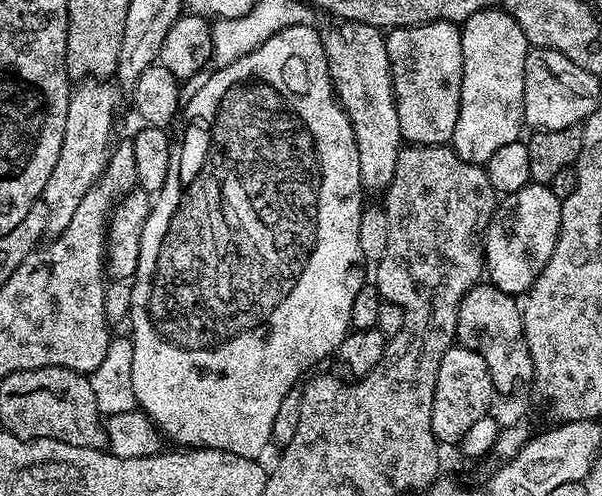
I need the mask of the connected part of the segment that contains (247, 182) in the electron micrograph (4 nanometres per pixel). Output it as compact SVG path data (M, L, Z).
M306 24L306 25L303 25L303 26L291 26L291 27L287 27L287 28L283 28L283 29L282 29L282 30L281 30L281 31L279 31L279 33L278 33L278 34L277 34L277 35L273 35L273 36L271 36L271 38L270 38L270 39L267 39L267 40L266 40L266 42L265 42L265 43L263 43L263 44L259 44L259 46L258 46L258 47L257 47L257 48L255 48L255 49L254 49L254 50L253 50L253 51L251 51L251 52L247 52L247 54L246 54L246 55L244 55L244 56L242 56L242 58L235 58L235 60L234 60L234 62L233 62L233 63L231 63L231 64L227 64L227 65L226 65L226 66L225 66L225 67L223 67L223 68L221 68L221 69L214 69L214 70L213 70L213 71L212 71L212 73L210 73L210 74L209 74L209 79L208 79L208 80L207 80L207 82L206 82L206 84L205 84L205 85L203 85L203 88L200 88L200 90L199 90L199 92L197 92L197 93L195 93L195 96L193 96L193 97L191 97L191 100L190 100L190 101L189 101L189 102L186 102L186 103L184 103L184 106L183 106L183 118L184 118L184 114L185 114L185 135L183 135L183 136L182 136L182 138L181 138L181 146L182 146L182 148L183 148L183 149L185 149L185 151L183 151L183 152L182 152L182 154L181 154L181 155L179 155L179 156L178 156L178 158L177 158L177 155L176 155L176 158L175 158L175 172L171 172L171 173L170 173L170 174L169 174L169 175L168 175L168 176L167 176L167 180L166 180L166 181L165 181L165 187L164 187L164 188L163 188L163 189L161 189L161 191L159 191L159 192L158 192L158 194L157 194L157 195L156 195L156 196L155 196L155 201L154 201L154 202L153 202L153 203L152 203L152 205L150 205L150 207L149 207L149 215L148 215L148 216L147 216L147 224L143 224L143 232L142 232L142 233L141 233L141 243L140 243L140 244L139 244L139 264L138 264L138 265L137 265L137 271L136 271L136 272L134 272L134 273L133 273L133 276L132 276L132 279L131 279L131 285L132 285L132 287L133 287L133 291L132 291L132 292L131 292L131 308L130 308L130 309L129 309L129 316L128 316L128 319L127 319L127 326L130 326L130 328L131 328L131 329L133 329L133 331L131 331L131 337L132 337L132 340L133 340L133 359L132 359L132 360L131 360L131 388L135 388L135 396L136 396L136 397L137 397L137 406L138 406L138 407L140 407L140 409L142 409L142 410L144 410L144 412L145 412L145 414L146 414L146 415L147 415L147 416L148 416L148 417L149 417L149 419L151 419L151 420L152 420L152 422L153 422L153 423L155 423L155 425L157 425L157 428L158 428L158 430L160 430L160 431L161 431L161 433L162 433L162 435L164 435L164 437L165 437L165 438L166 438L166 439L168 439L168 441L169 441L169 438L170 438L170 440L171 440L171 441L173 441L173 444L176 444L176 445L177 445L177 446L178 446L178 447L181 447L181 448L204 448L204 449L207 449L207 450L222 450L222 451L223 451L223 452L235 452L235 456L243 456L243 457L244 457L244 458L255 458L255 459L260 459L260 458L261 458L261 457L262 457L262 455L261 455L261 453L263 453L263 452L264 452L264 450L265 450L265 449L267 449L267 448L268 448L268 446L271 446L271 443L272 443L272 442L273 442L273 425L274 425L274 424L275 424L275 416L276 416L276 414L278 414L278 412L279 412L279 404L283 404L283 396L287 396L287 392L291 392L291 391L292 391L292 390L293 390L293 389L295 389L295 387L296 387L296 386L297 386L297 385L298 385L298 383L300 383L300 382L301 382L301 381L302 381L302 379L304 379L304 378L305 378L305 377L306 377L306 374L305 374L305 370L309 370L309 369L310 369L310 370L309 370L309 371L312 371L312 370L313 370L313 369L314 369L314 368L317 368L317 367L313 367L313 368L312 368L312 366L317 366L317 365L319 365L319 364L320 364L320 362L321 362L321 361L323 361L323 360L324 360L324 358L325 358L325 357L327 357L327 356L328 356L328 354L329 354L329 357L330 357L330 356L333 356L333 355L336 355L336 352L337 352L337 349L338 349L338 348L339 348L339 344L340 344L340 343L341 343L341 342L342 342L342 340L344 340L344 339L345 339L345 335L346 335L346 334L348 334L348 333L349 333L349 331L350 331L350 329L351 329L351 327L350 327L350 324L349 324L349 321L350 321L350 320L351 320L351 304L355 304L355 292L359 292L359 288L360 288L360 287L361 287L361 285L362 285L362 284L363 284L363 278L361 278L361 264L362 264L362 265L363 265L363 257L362 257L362 255L361 255L361 252L360 252L360 246L359 246L359 228L360 228L360 224L359 224L359 222L358 222L358 217L359 217L359 215L360 215L360 213L361 213L361 211L362 211L362 209L363 209L363 201L362 201L362 202L361 202L361 192L362 192L362 193L363 193L363 185L362 185L362 182L361 182L361 178L360 178L360 168L359 168L359 154L358 154L358 153L357 153L357 151L356 151L356 140L355 140L355 132L353 132L353 131L352 131L352 124L351 124L351 120L349 120L349 119L348 119L348 116L347 116L347 115L346 115L346 114L345 114L345 112L344 112L344 109L343 109L343 108L342 108L342 106L341 106L341 105L340 105L340 103L339 103L339 102L338 102L338 101L337 101L337 97L336 97L336 95L335 95L335 94L334 94L334 91L333 91L333 84L332 84L332 78L331 78L331 76L330 76L330 75L329 75L329 72L328 72L328 62L327 62L327 56L326 56L326 55L325 55L325 52L324 52L324 44L325 44L325 39L324 39L324 37L322 37L322 35L321 35L321 34L319 34L319 35L317 35L317 34L316 34L316 32L315 32L315 31L313 31L313 30L312 30L312 29L313 29L313 28L314 28L314 27L313 27L313 26L312 26L312 25L309 25L309 24Z

